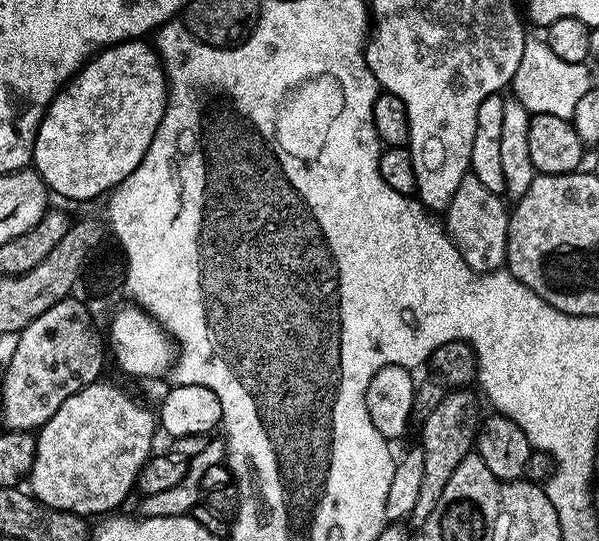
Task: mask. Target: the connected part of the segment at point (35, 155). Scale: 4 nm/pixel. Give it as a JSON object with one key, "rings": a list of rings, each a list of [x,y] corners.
{"rings":[[[143,39],[126,40],[122,44],[114,44],[111,48],[106,48],[103,52],[96,53],[57,92],[56,97],[53,98],[50,106],[44,112],[42,122],[36,131],[36,141],[34,142],[34,150],[32,151],[32,164],[34,165],[35,172],[43,178],[46,187],[55,193],[55,195],[57,192],[58,195],[65,196],[68,200],[92,200],[95,196],[100,195],[103,197],[105,194],[111,193],[112,189],[117,188],[130,174],[134,174],[138,162],[142,162],[146,150],[150,150],[150,142],[154,142],[154,134],[162,122],[164,111],[168,105],[168,79],[164,77],[164,67],[160,65],[160,56],[157,54],[155,47],[151,43],[144,43],[148,42],[145,42]]]}

